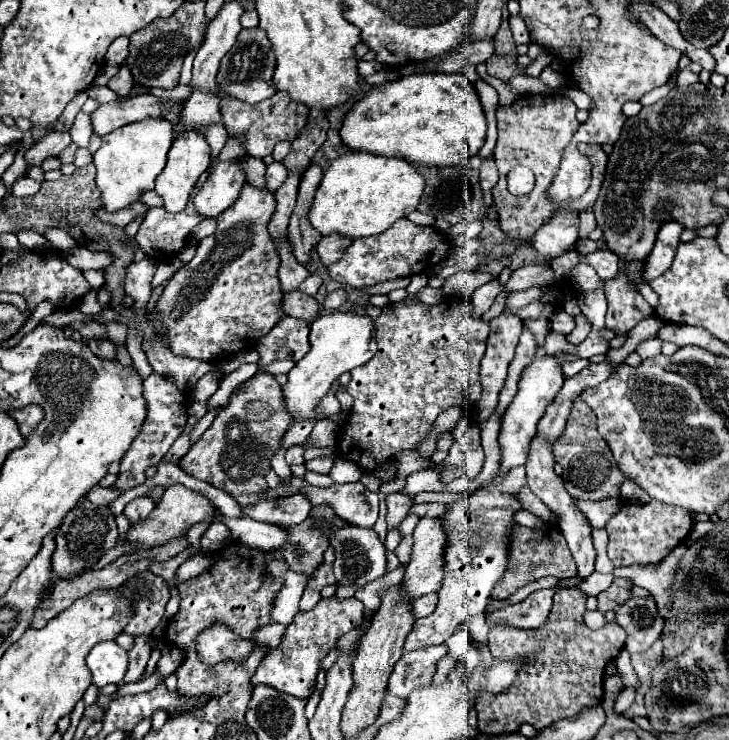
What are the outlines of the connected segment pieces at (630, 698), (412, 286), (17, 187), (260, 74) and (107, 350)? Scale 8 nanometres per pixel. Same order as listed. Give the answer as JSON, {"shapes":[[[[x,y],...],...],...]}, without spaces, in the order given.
{"shapes":[[[[627,689],[623,691],[619,697],[617,697],[617,703],[615,703],[615,711],[617,713],[623,713],[625,709],[629,709],[629,705],[635,701],[635,691],[633,689]]],[[[424,273],[412,275],[410,278],[411,278],[411,282],[406,288],[407,292],[410,294],[416,294],[422,288],[427,286],[428,277]]],[[[21,177],[17,179],[17,183],[13,183],[11,187],[11,193],[17,195],[17,197],[25,197],[25,195],[35,195],[39,191],[41,183],[39,181],[33,181],[31,177]]],[[[259,27],[241,29],[241,33],[237,35],[237,43],[221,59],[221,67],[219,67],[219,75],[217,75],[221,93],[233,93],[233,97],[247,101],[251,105],[255,105],[263,99],[269,99],[277,93],[275,83],[273,83],[275,67],[277,67],[277,57],[273,53],[273,47],[269,43],[267,33]]],[[[89,339],[87,341],[89,349],[97,355],[97,357],[103,357],[103,359],[115,359],[115,345],[111,339]]]]}

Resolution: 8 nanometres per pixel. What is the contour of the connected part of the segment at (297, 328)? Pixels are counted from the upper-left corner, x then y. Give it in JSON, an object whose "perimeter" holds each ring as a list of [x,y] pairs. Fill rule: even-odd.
{"perimeter":[[[283,317],[261,341],[257,341],[257,351],[261,355],[259,371],[277,359],[299,361],[309,351],[309,323],[297,317]]]}

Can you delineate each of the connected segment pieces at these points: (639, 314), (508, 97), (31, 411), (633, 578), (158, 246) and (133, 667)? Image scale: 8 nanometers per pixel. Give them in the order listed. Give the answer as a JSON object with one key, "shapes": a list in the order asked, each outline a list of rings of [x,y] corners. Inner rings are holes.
{"shapes":[[[[625,277],[609,279],[605,283],[605,297],[609,301],[605,323],[615,335],[629,333],[641,319],[653,315],[653,307]]],[[[481,63],[477,66],[477,72],[479,76],[495,88],[499,98],[499,104],[501,106],[510,105],[519,97],[519,94],[515,89],[510,87],[508,83],[505,83],[499,79],[491,77],[486,71],[485,63]]],[[[25,405],[21,409],[9,409],[9,415],[17,421],[21,435],[27,437],[29,431],[41,423],[43,409],[39,405]]],[[[677,547],[677,549],[673,549],[673,551],[671,551],[661,563],[657,563],[657,565],[629,565],[629,567],[619,567],[619,569],[613,569],[613,575],[615,575],[615,577],[623,577],[625,571],[627,571],[625,577],[629,577],[629,581],[631,581],[633,585],[647,589],[647,591],[655,597],[655,601],[657,601],[657,605],[659,605],[659,613],[661,613],[663,617],[667,617],[667,609],[665,609],[663,605],[665,605],[667,599],[671,597],[671,595],[667,593],[667,591],[669,591],[667,587],[669,587],[669,583],[671,583],[671,577],[673,577],[673,573],[675,573],[675,567],[677,567],[677,561],[679,561],[681,553],[685,553],[685,549],[683,549],[683,547]]],[[[195,187],[191,191],[187,209],[177,215],[167,213],[163,207],[149,209],[145,213],[145,219],[143,219],[135,239],[141,245],[141,251],[149,259],[175,257],[183,249],[185,239],[191,233],[191,229],[203,221],[203,217],[195,211],[195,205],[193,205],[193,195],[197,191],[199,191],[199,187]]],[[[135,637],[135,647],[129,651],[129,669],[123,678],[125,683],[133,683],[141,679],[145,665],[149,661],[149,655],[151,655],[149,637]]]]}

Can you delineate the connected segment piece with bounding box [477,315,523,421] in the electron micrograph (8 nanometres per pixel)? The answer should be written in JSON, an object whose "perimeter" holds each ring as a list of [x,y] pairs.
{"perimeter":[[[499,315],[491,321],[487,351],[481,359],[483,395],[481,395],[481,401],[477,403],[479,421],[489,419],[497,407],[497,397],[507,379],[507,367],[515,355],[515,347],[519,343],[521,331],[523,331],[523,325],[519,317]]]}

